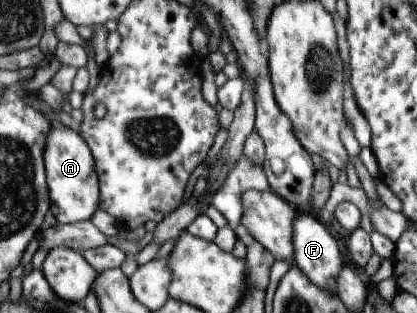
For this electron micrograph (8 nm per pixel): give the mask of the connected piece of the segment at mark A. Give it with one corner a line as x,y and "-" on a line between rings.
52,123
45,137
42,159
53,218
58,224
89,220
97,209
99,189
94,160
82,136
60,123

